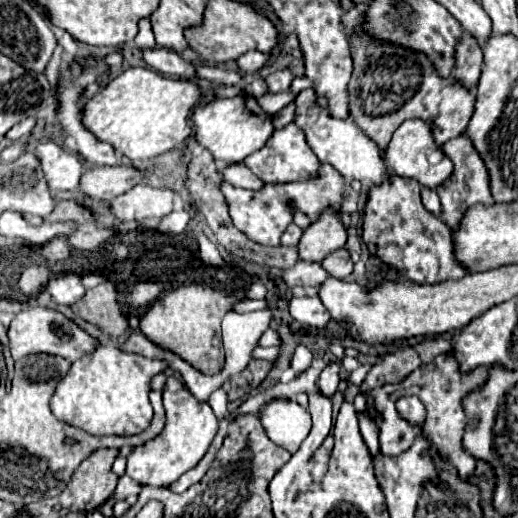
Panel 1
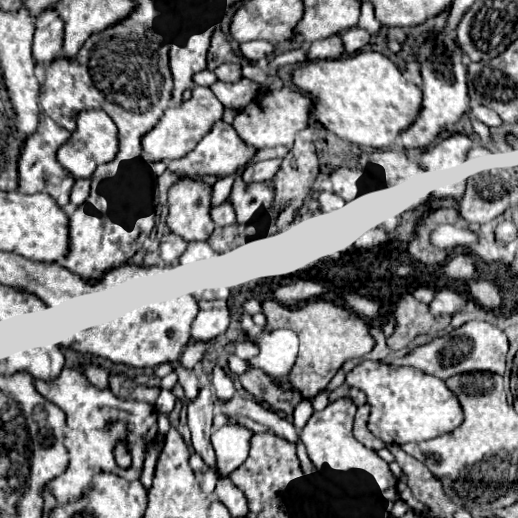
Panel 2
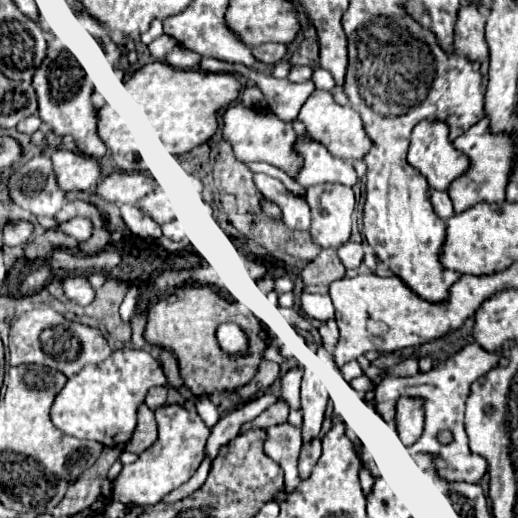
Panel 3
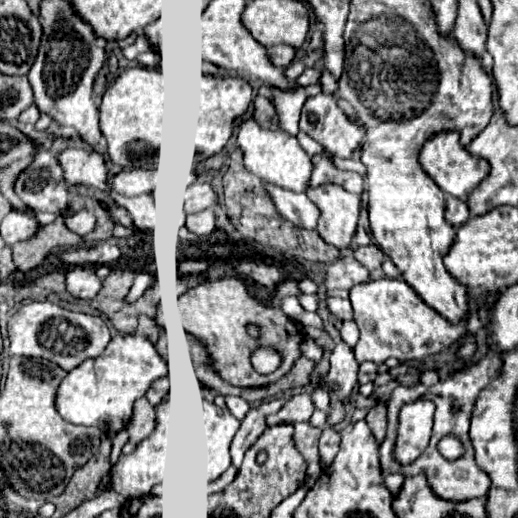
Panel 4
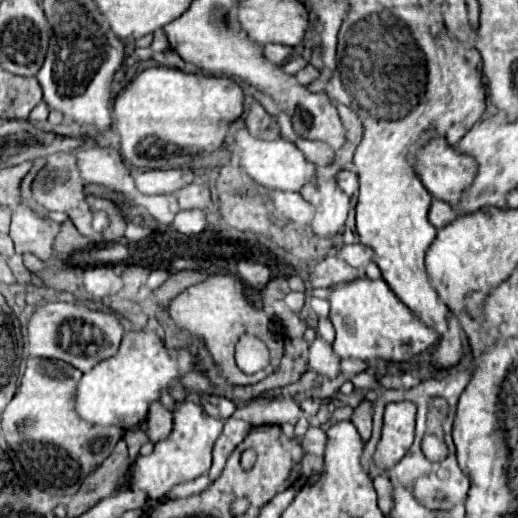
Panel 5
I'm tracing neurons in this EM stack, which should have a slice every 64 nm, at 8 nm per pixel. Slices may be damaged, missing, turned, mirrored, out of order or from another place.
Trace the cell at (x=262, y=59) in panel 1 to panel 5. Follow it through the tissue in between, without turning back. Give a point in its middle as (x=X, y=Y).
(x=278, y=53)

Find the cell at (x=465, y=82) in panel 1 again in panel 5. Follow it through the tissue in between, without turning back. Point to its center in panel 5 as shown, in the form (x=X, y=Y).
(x=454, y=14)

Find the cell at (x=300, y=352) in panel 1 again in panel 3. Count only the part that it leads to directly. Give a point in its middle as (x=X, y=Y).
(x=291, y=381)

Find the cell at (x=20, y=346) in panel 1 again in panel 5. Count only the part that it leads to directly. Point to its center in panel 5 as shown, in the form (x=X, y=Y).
(x=81, y=337)

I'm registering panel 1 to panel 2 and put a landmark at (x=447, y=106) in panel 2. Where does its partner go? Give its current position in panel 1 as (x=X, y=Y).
(x=67, y=116)

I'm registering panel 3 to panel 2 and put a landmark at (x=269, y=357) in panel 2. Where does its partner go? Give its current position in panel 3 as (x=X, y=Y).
(x=244, y=349)

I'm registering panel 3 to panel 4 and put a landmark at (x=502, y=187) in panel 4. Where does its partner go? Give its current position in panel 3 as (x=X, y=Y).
(x=489, y=184)

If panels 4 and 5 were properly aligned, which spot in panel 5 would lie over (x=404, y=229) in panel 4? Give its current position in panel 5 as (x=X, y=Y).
(x=388, y=229)

